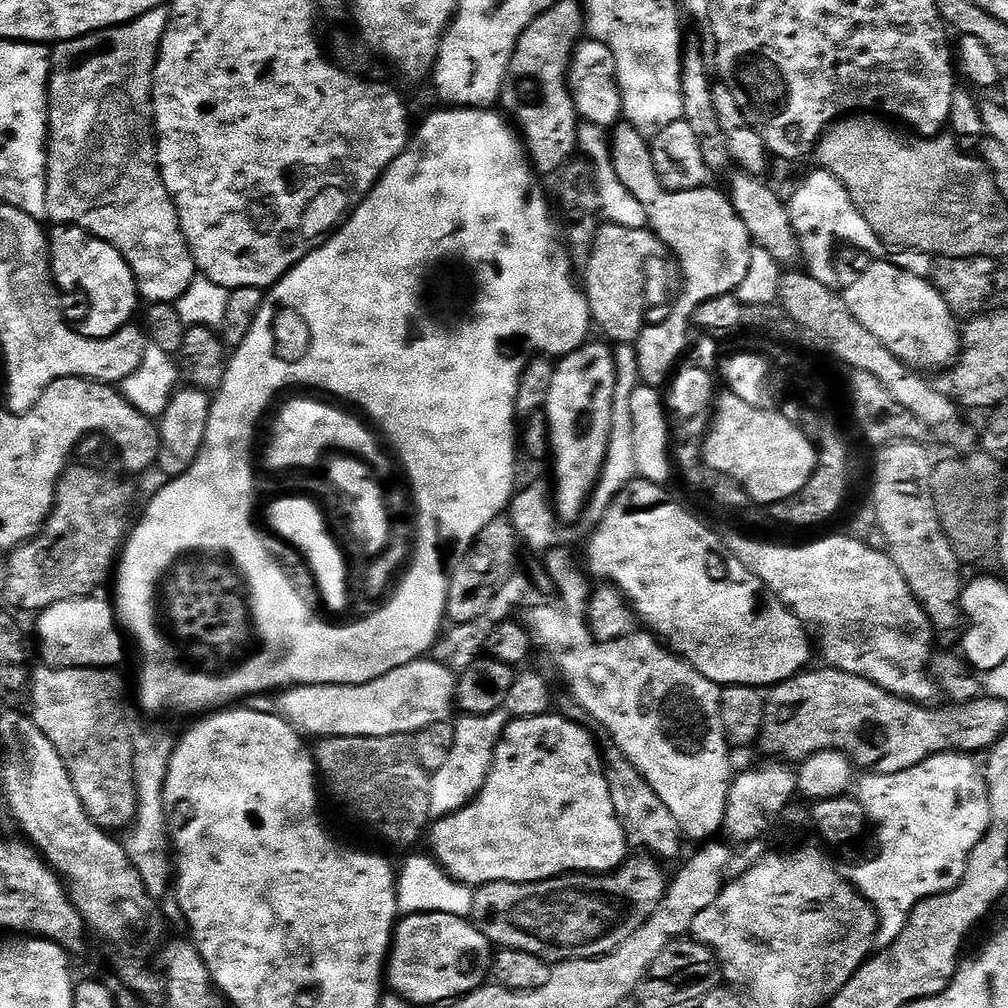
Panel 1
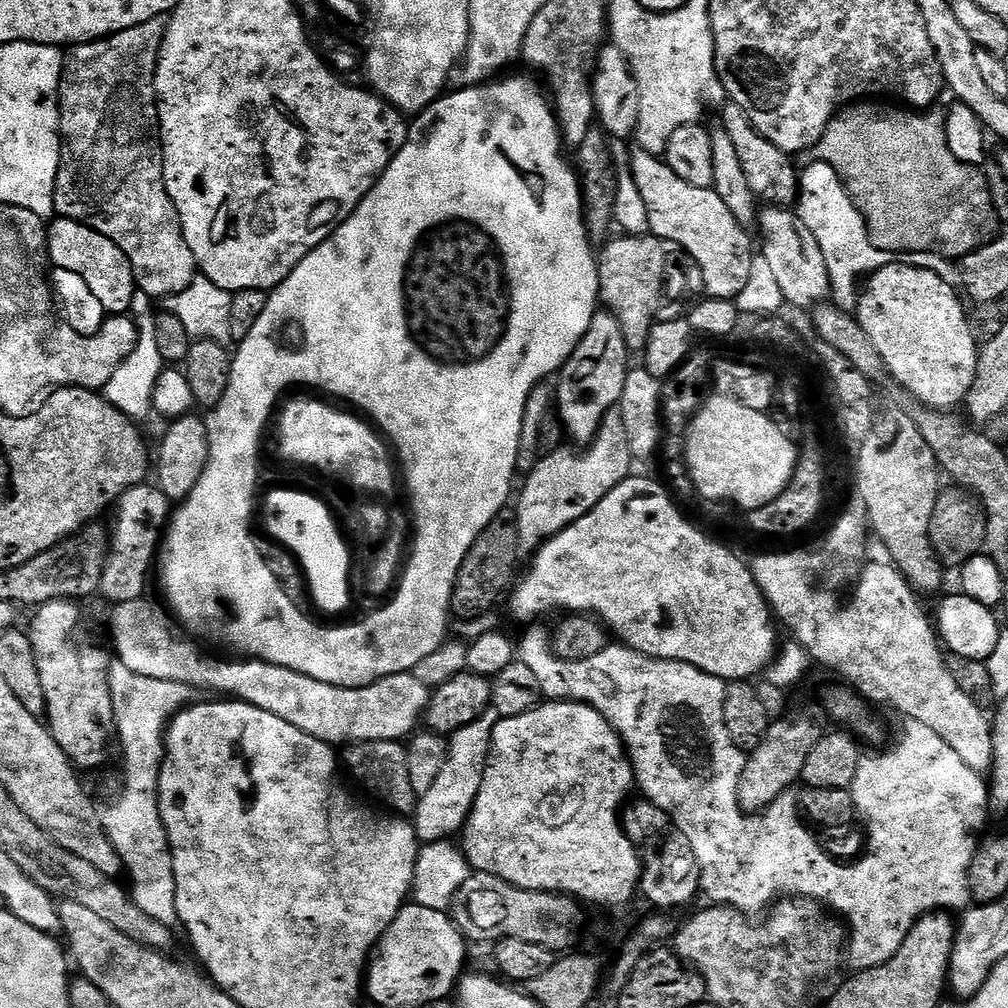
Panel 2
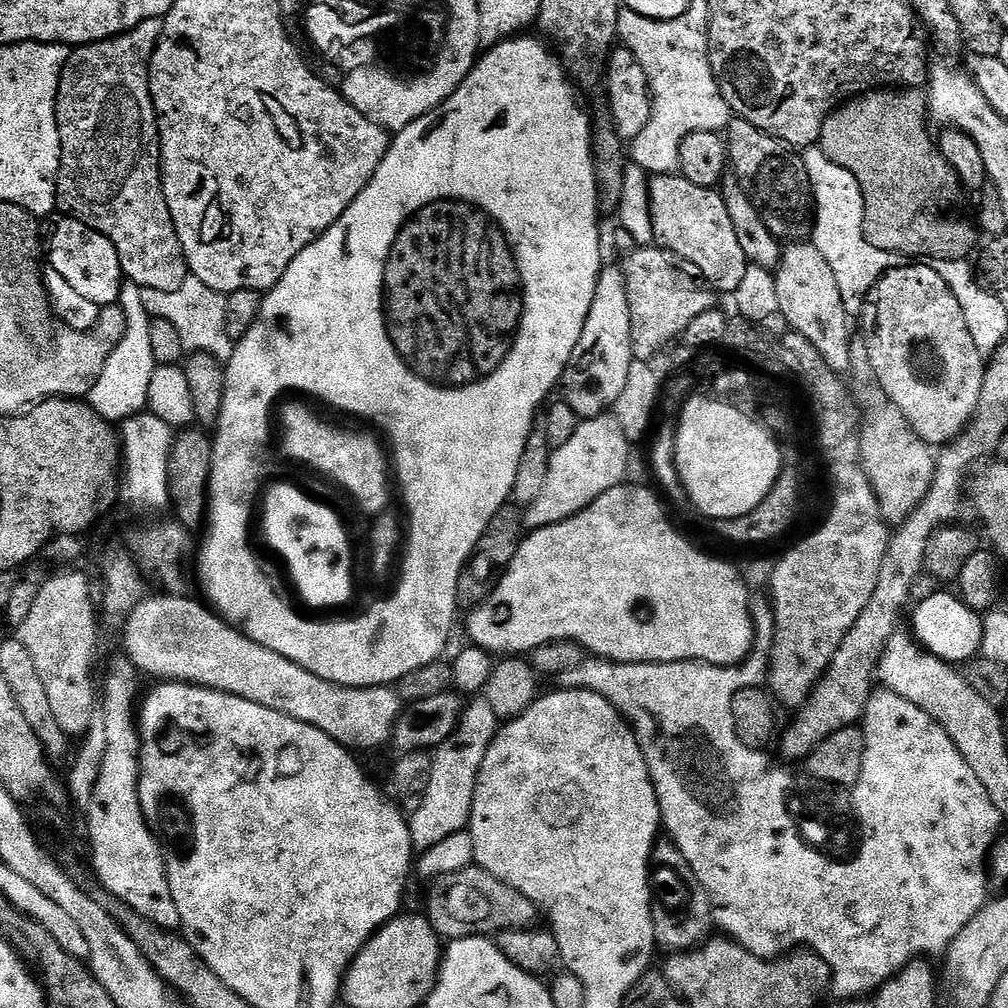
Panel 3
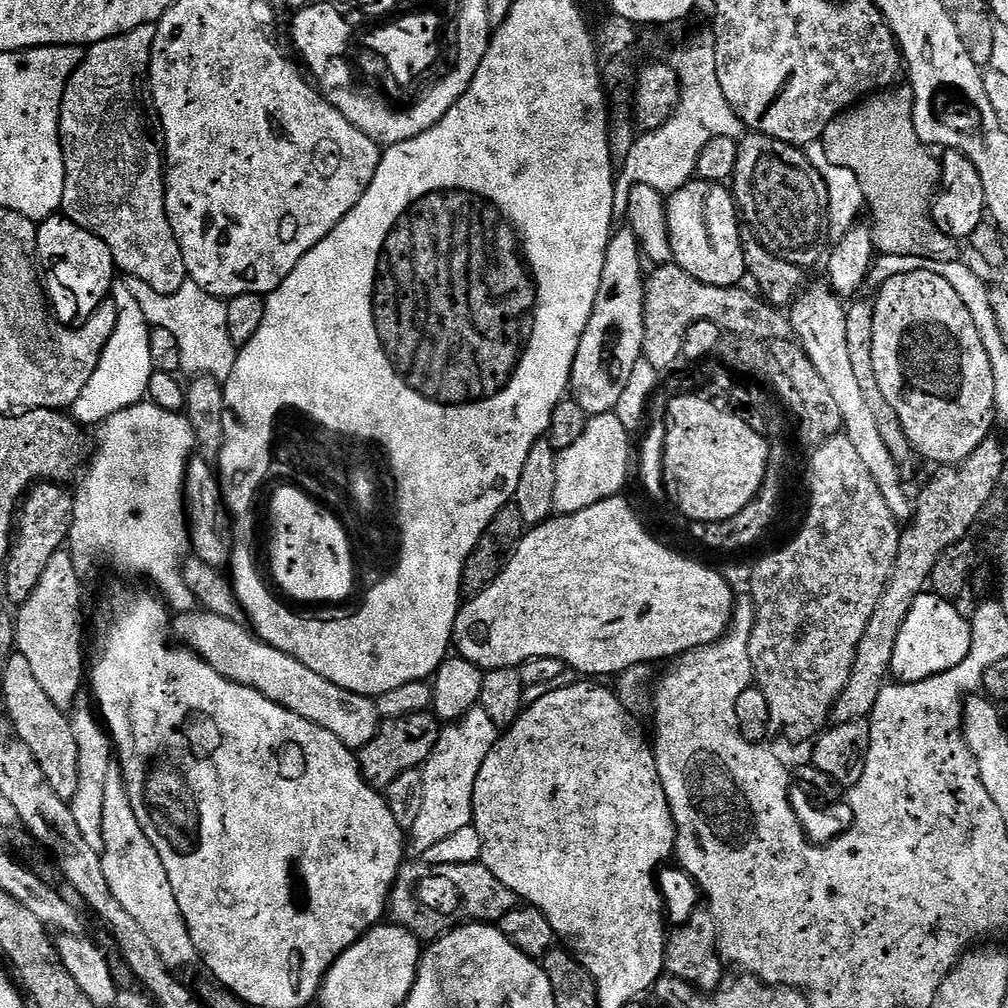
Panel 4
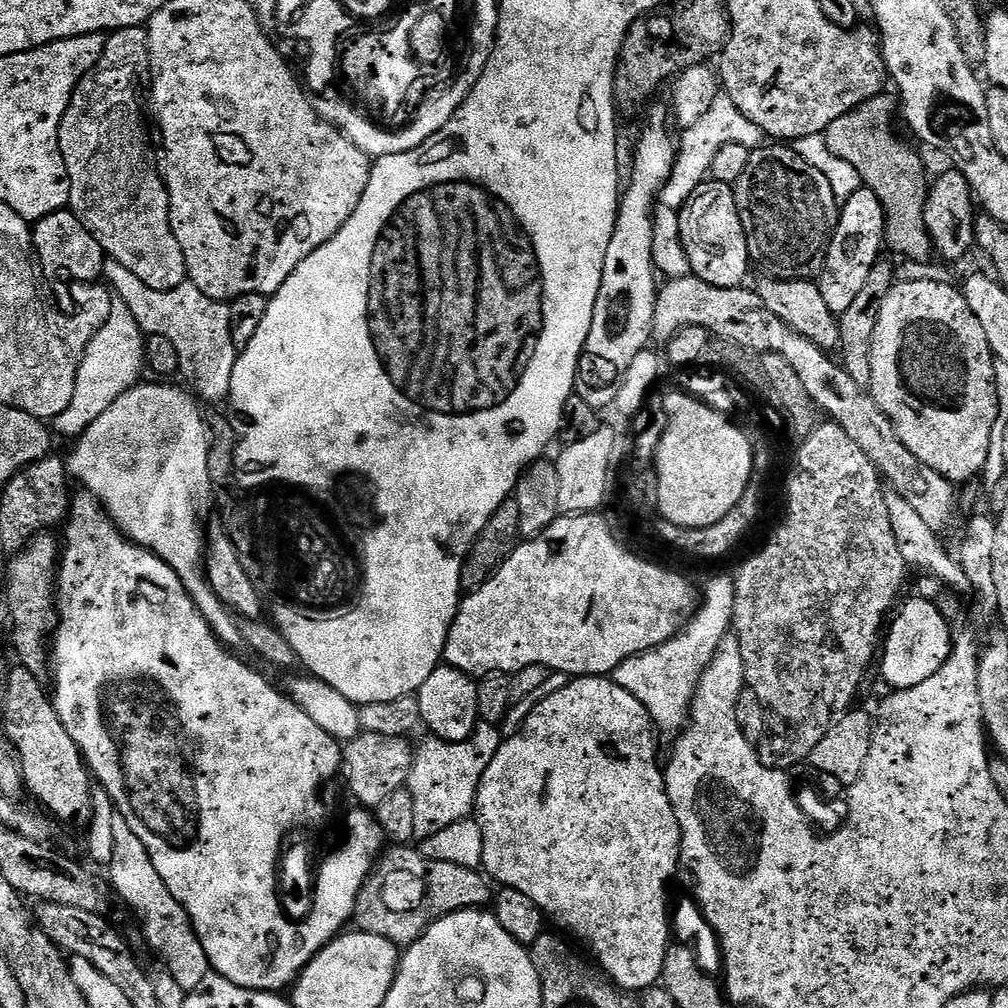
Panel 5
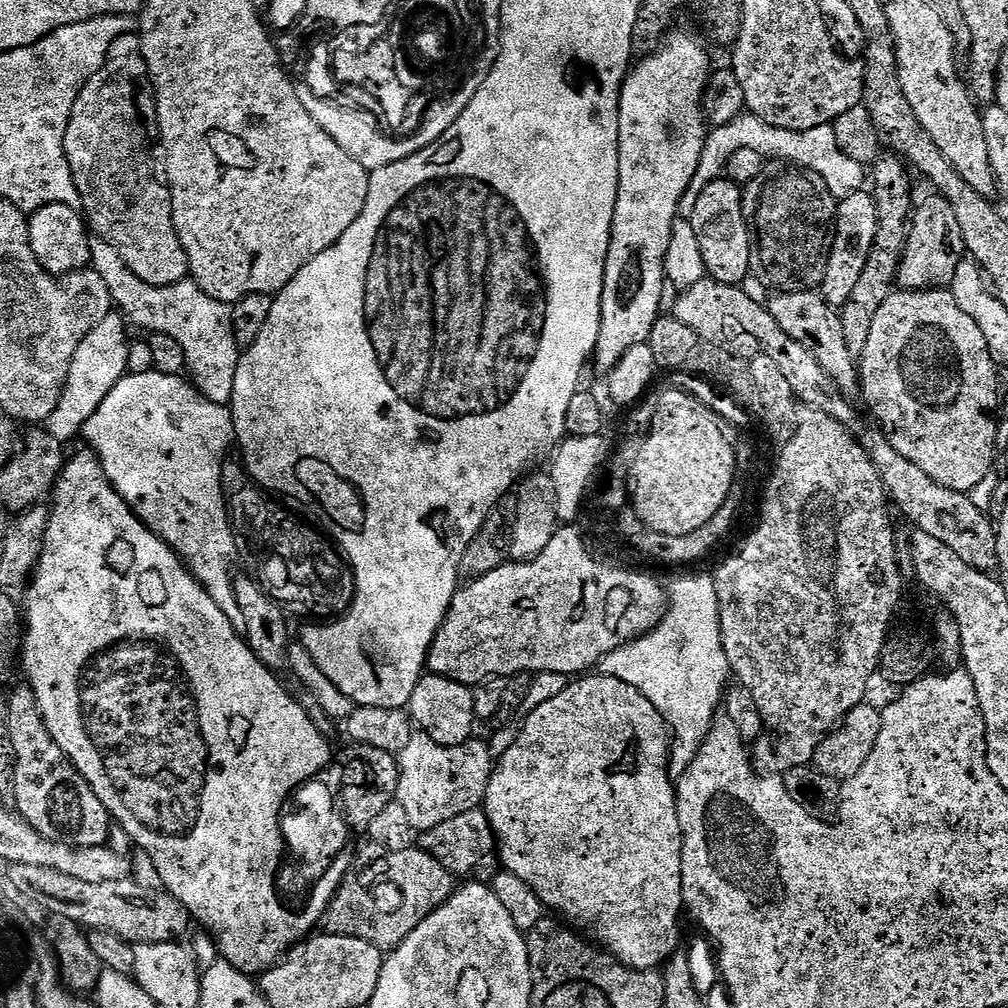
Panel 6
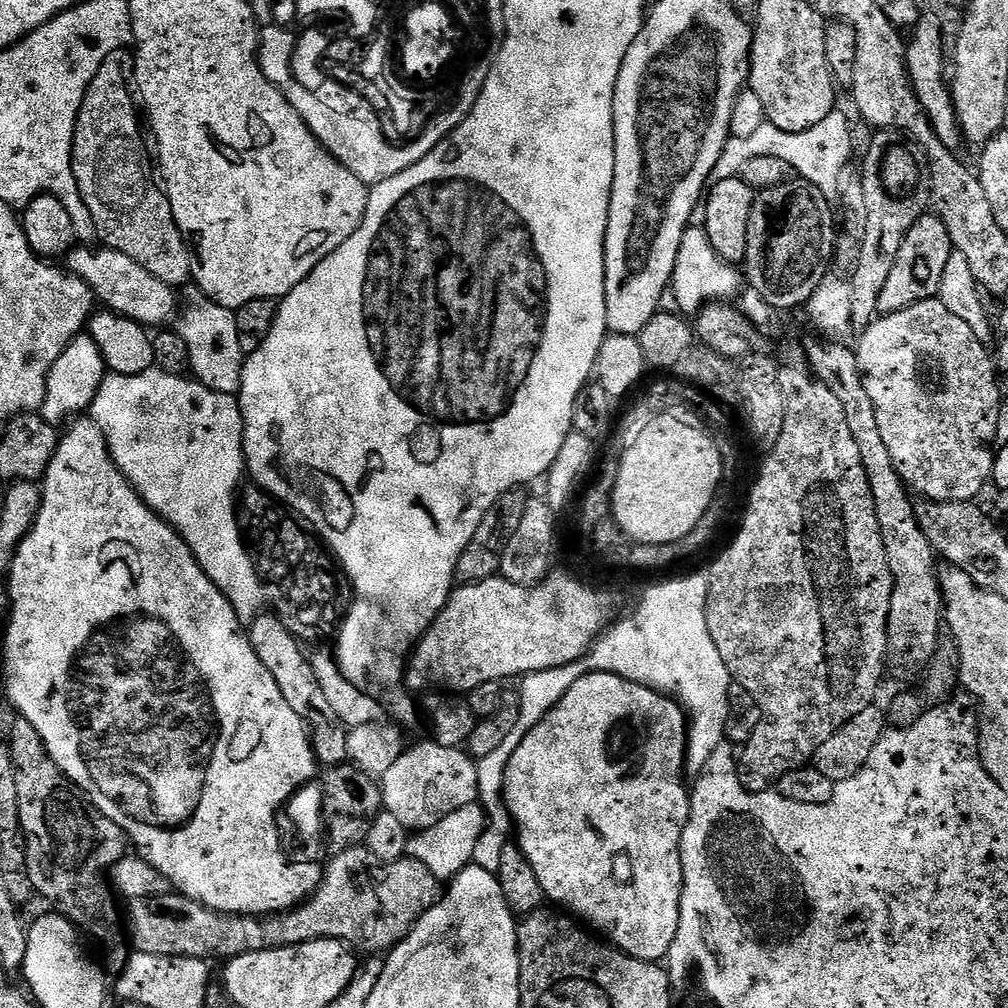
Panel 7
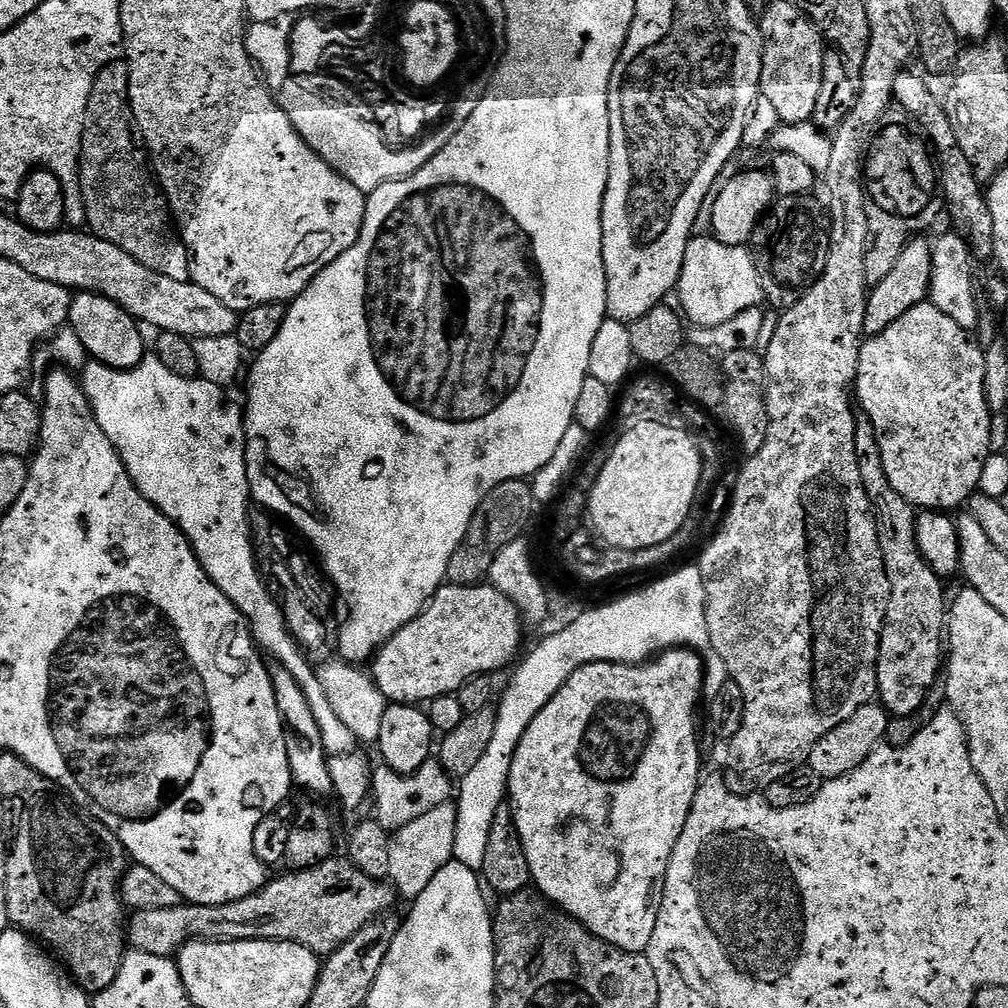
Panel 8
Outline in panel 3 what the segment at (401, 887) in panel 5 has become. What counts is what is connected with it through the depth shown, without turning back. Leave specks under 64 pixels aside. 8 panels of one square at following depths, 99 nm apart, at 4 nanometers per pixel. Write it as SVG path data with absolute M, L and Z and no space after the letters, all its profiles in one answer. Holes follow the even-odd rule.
M479 866L458 870L458 874L440 876L431 881L426 915L437 936L445 941L461 940L467 936L491 937L511 928L530 928L537 923L538 909L526 894L518 894L506 882L494 878Z

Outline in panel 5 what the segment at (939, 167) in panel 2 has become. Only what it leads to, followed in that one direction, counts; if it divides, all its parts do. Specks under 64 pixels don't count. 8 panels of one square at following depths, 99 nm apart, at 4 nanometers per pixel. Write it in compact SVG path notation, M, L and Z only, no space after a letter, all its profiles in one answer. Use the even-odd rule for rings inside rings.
M881 94L854 106L854 110L842 114L842 118L834 118L822 135L826 146L830 146L830 154L842 158L842 162L850 162L850 166L858 170L861 185L878 196L885 212L884 239L887 247L892 247L904 260L926 263L934 256L932 239L924 221L930 176L924 173L919 154L892 133L895 116L897 119L897 97Z

